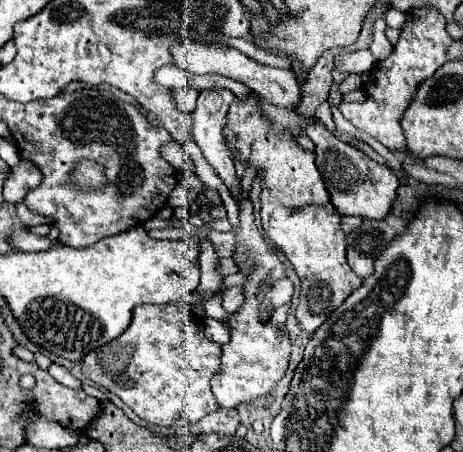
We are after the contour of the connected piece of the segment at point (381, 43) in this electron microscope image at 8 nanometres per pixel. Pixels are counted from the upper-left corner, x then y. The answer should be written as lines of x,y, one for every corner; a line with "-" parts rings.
378,18
374,22
374,42
370,44
370,52
378,62
386,60
390,56
390,52
392,52
392,44
388,42
384,30
386,30
386,22
384,22
384,18

